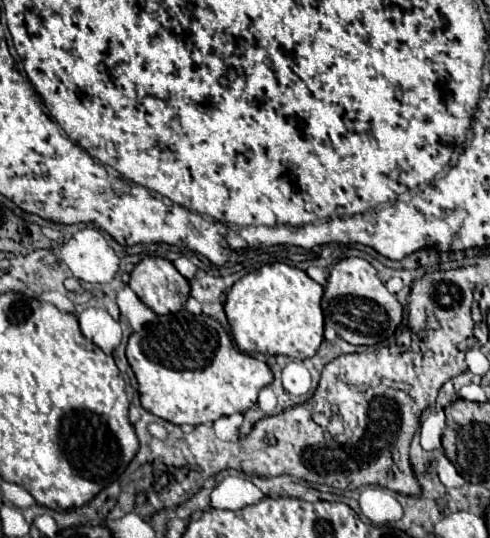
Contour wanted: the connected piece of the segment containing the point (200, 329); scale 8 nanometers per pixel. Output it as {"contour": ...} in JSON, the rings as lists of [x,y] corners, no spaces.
{"contour":[[[181,310],[171,316],[157,316],[153,322],[145,324],[143,332],[133,332],[127,342],[127,360],[139,382],[141,406],[151,414],[181,424],[213,424],[221,416],[231,416],[235,412],[245,412],[257,404],[257,394],[261,388],[273,382],[273,372],[265,362],[239,352],[231,342],[225,328],[211,316],[193,316]]]}

